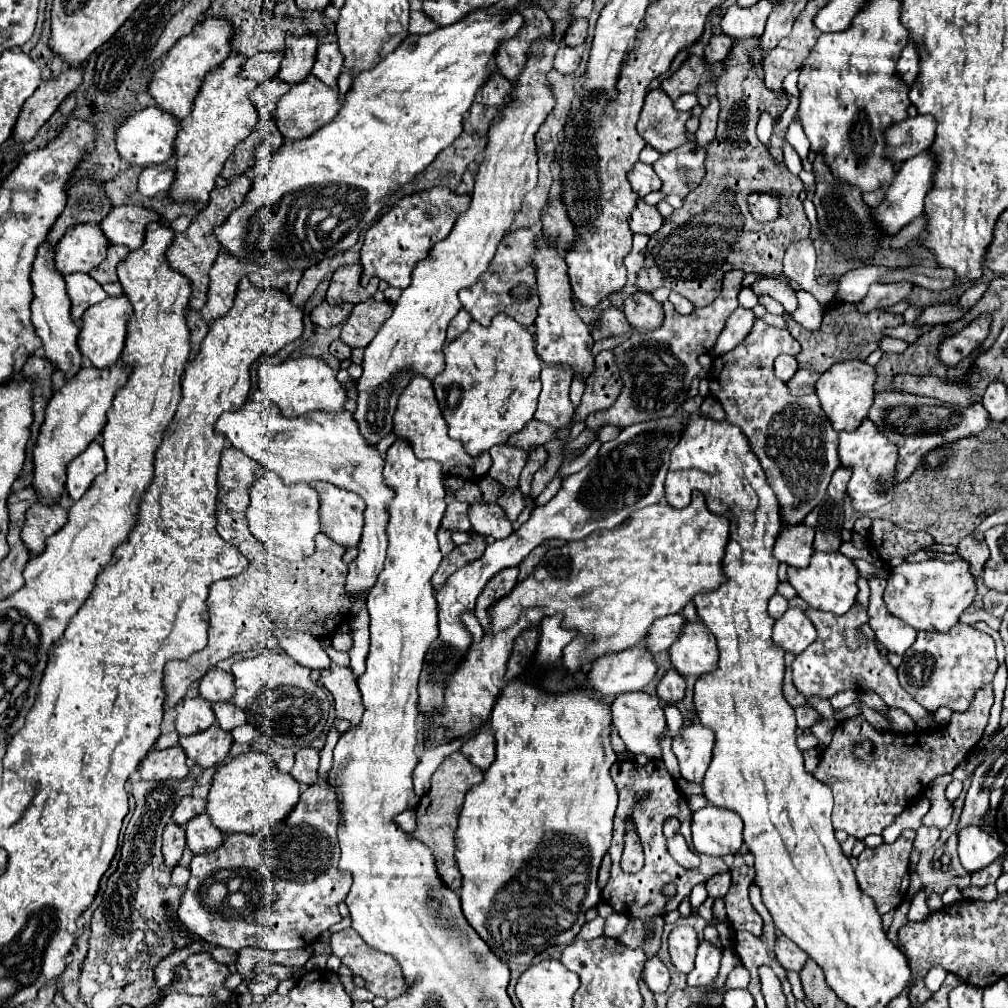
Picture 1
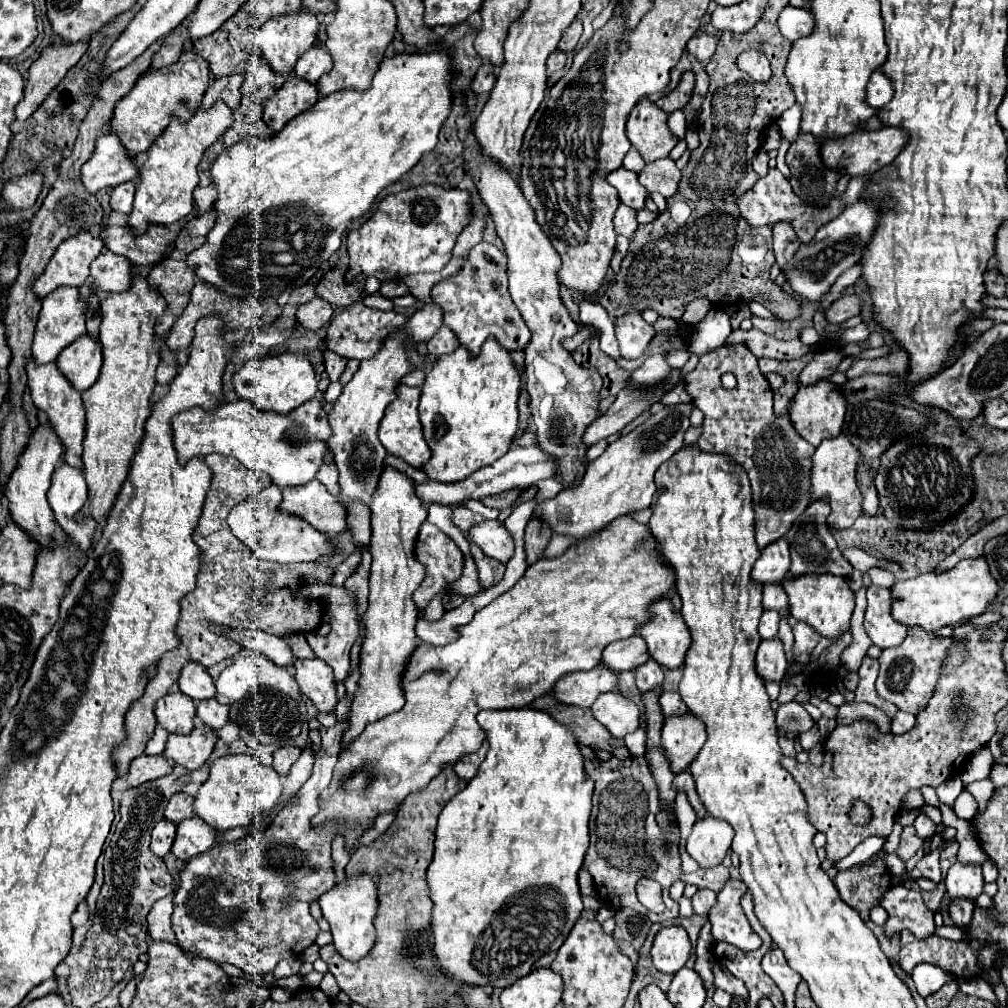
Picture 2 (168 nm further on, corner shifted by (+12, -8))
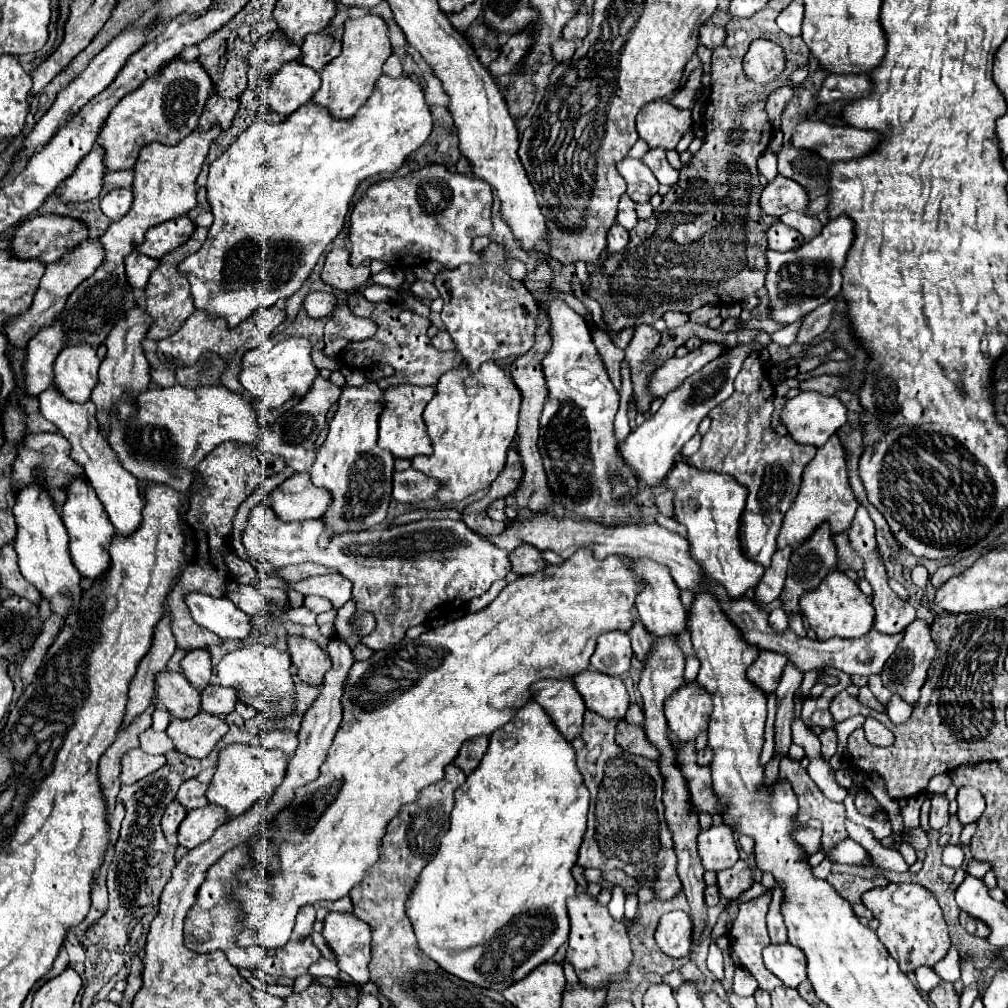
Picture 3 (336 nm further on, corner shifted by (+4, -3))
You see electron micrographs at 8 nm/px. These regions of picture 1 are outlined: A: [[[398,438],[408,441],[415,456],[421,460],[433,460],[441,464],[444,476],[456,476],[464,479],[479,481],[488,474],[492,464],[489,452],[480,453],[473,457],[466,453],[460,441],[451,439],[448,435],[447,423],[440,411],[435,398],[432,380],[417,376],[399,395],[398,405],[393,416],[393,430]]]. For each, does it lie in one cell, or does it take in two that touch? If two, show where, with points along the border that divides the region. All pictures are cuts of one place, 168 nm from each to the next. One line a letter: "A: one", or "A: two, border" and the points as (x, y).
A: one

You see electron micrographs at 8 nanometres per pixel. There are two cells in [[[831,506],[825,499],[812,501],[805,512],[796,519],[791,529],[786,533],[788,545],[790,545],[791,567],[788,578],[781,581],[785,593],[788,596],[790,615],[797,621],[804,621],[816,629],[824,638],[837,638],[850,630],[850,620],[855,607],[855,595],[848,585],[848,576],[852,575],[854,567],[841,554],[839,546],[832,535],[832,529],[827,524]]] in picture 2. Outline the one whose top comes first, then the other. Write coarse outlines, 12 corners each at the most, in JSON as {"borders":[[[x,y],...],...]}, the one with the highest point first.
{"borders":[[[812,501],[786,533],[788,578],[854,567],[827,524],[831,506]],[[831,573],[781,581],[790,615],[824,638],[850,630],[855,595]]]}

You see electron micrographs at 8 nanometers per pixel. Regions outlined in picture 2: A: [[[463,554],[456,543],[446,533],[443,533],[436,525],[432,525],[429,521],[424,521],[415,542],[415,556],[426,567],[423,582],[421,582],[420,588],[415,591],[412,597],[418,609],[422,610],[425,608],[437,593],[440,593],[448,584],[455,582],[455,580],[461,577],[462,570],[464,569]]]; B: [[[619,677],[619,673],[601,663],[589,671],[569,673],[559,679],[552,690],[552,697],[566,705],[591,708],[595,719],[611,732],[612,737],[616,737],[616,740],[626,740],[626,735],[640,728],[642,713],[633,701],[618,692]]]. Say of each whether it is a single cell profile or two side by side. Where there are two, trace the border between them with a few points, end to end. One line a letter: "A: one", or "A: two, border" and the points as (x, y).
A: one
B: two, border (617, 690), (603, 692), (591, 707)

